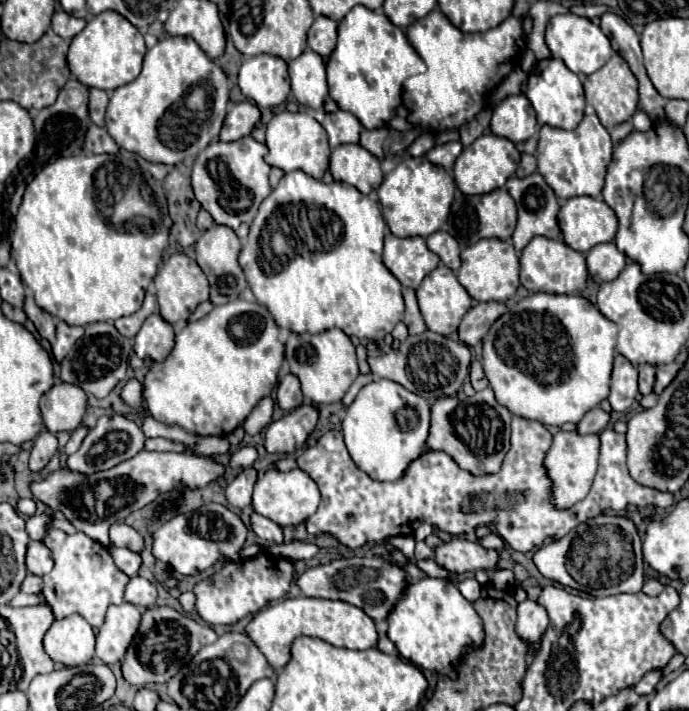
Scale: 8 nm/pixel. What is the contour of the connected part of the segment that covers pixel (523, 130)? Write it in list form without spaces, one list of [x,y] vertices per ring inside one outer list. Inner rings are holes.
[[[511,95],[493,111],[491,131],[513,143],[527,141],[537,133],[537,117],[525,95]]]

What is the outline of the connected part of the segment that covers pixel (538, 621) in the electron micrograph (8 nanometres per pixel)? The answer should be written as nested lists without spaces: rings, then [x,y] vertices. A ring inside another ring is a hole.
[[[527,599],[517,607],[515,633],[519,635],[519,639],[523,639],[527,643],[529,649],[539,651],[541,637],[543,637],[547,625],[549,625],[547,611],[541,605],[537,605],[535,601]]]

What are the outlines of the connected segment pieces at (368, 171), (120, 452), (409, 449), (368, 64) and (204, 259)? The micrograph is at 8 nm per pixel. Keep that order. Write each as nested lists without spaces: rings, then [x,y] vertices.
[[[339,145],[331,151],[331,175],[335,181],[349,183],[361,193],[377,189],[383,181],[381,163],[361,145]]]
[[[103,415],[97,419],[97,425],[89,429],[81,447],[73,455],[67,457],[67,467],[71,467],[71,471],[79,471],[85,475],[95,473],[95,471],[105,471],[107,467],[115,467],[115,463],[131,459],[139,451],[143,451],[143,441],[145,441],[145,435],[135,421],[123,415],[111,415],[111,417]]]
[[[377,379],[365,385],[347,407],[343,435],[349,455],[359,469],[377,481],[397,481],[403,477],[407,463],[417,459],[425,447],[429,435],[429,403],[399,383]]]
[[[359,5],[339,21],[339,41],[327,61],[329,95],[331,99],[337,97],[337,105],[351,111],[363,127],[383,127],[395,113],[393,109],[401,105],[403,81],[423,71],[423,61],[407,43],[405,33],[381,11],[371,11]]]
[[[225,225],[209,227],[195,243],[197,263],[207,275],[211,289],[221,295],[239,295],[247,287],[247,279],[237,263],[239,251],[239,237]]]

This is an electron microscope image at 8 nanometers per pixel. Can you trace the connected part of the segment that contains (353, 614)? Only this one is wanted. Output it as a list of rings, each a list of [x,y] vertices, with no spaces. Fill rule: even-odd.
[[[297,597],[283,599],[275,605],[261,609],[245,627],[247,637],[259,647],[259,651],[267,657],[269,665],[277,671],[283,669],[291,659],[291,643],[299,635],[309,635],[323,639],[335,647],[347,649],[371,649],[377,647],[377,631],[371,617],[367,617],[359,607],[345,601],[331,599],[313,599],[313,597]]]

